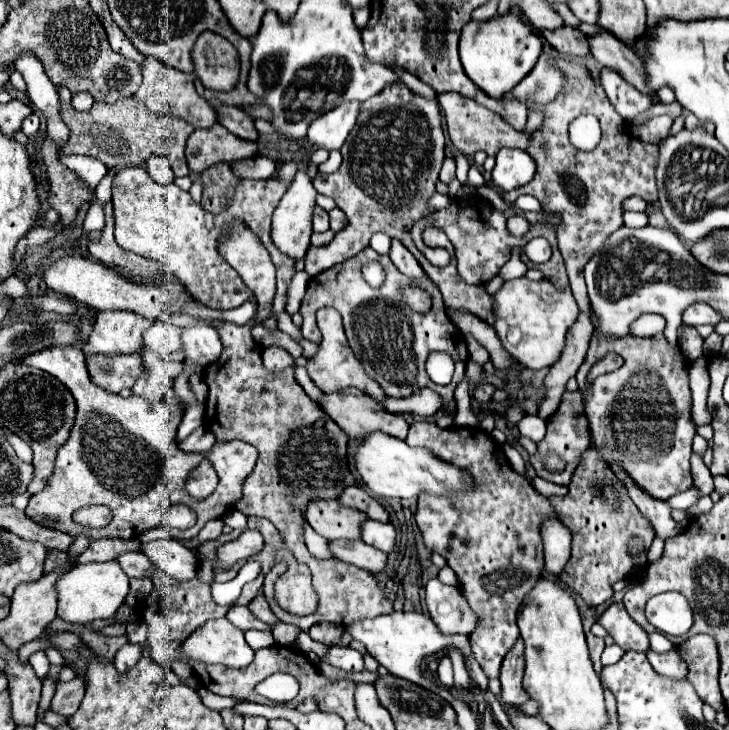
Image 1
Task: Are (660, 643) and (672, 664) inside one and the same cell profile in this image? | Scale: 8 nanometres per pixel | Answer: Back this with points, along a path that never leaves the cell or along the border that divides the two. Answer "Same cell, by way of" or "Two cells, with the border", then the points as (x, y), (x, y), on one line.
Two cells, with the border (650, 649), (655, 650), (659, 653), (664, 653), (676, 647)

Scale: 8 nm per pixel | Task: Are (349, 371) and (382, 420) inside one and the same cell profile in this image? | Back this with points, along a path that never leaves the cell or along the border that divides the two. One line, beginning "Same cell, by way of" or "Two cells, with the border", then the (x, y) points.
Two cells, with the border (324, 393), (341, 392), (345, 389), (355, 388), (382, 403)

